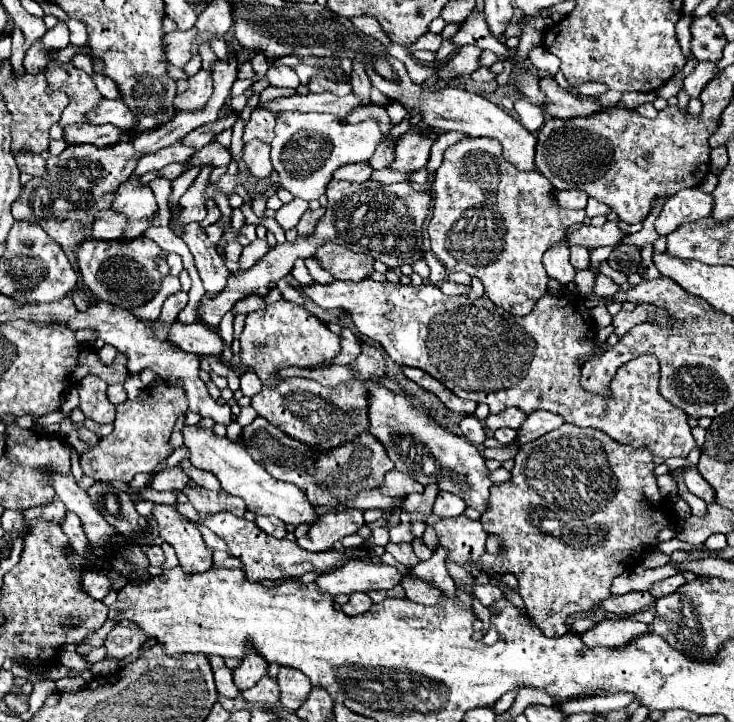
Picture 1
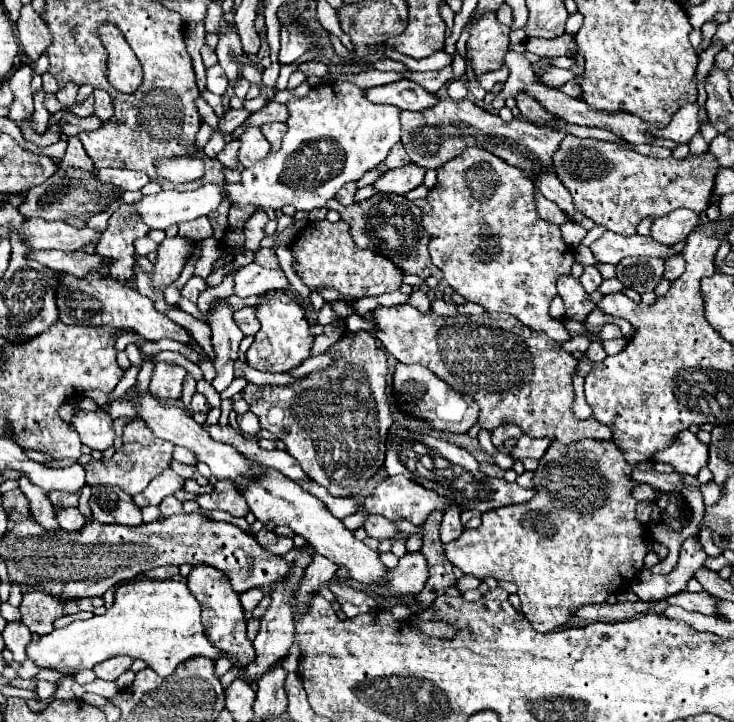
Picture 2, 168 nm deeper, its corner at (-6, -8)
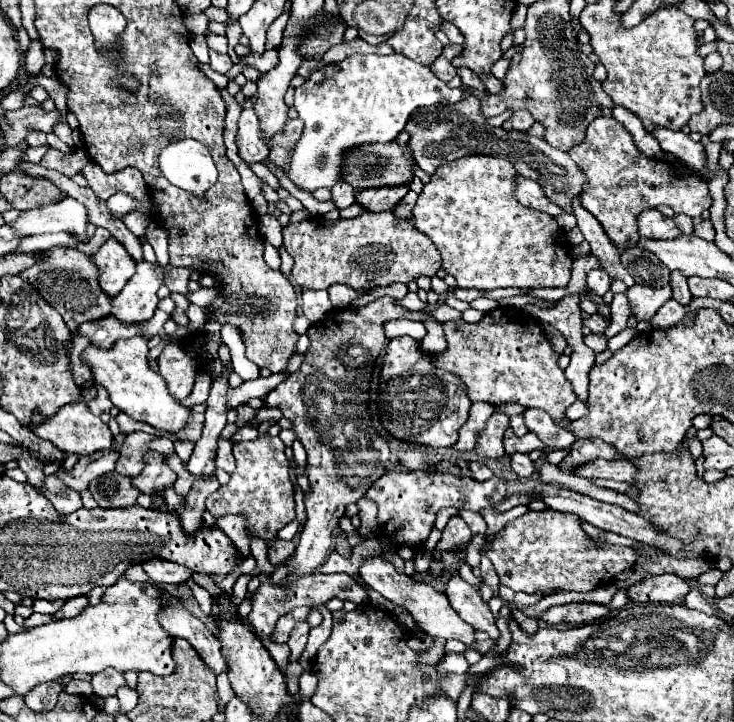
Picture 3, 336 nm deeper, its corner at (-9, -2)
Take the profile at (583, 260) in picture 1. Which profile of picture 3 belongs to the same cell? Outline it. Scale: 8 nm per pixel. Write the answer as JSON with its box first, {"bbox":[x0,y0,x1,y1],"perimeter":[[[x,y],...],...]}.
{"bbox":[587,270,611,296],"perimeter":[[[591,270],[591,272],[587,274],[587,286],[589,286],[595,294],[603,296],[603,294],[609,290],[609,286],[611,286],[611,278],[609,278],[609,274],[607,274],[605,270]]]}

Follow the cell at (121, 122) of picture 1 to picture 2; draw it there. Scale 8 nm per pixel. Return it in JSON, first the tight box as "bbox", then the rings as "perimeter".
{"bbox":[48,112,102,136],"perimeter":[[[56,112],[48,120],[48,126],[54,126],[54,124],[62,124],[62,134],[78,136],[82,130],[96,130],[96,128],[100,128],[102,120],[96,118],[96,116],[78,118],[74,114],[70,114],[70,112]]]}

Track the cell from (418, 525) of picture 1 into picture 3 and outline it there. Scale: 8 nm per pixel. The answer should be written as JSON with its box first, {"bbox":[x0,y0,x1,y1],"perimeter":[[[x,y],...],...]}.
{"bbox":[445,572,499,640],"perimeter":[[[457,572],[449,576],[445,584],[445,596],[467,624],[471,624],[475,630],[487,632],[493,640],[499,638],[499,630],[495,626],[495,618],[489,610],[489,604],[481,598],[479,590],[467,584]]]}

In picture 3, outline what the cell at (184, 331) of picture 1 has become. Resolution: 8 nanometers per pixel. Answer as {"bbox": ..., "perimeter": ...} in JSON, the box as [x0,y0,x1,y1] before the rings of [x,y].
{"bbox":[21,248,113,332],"perimeter":[[[51,248],[49,258],[45,262],[39,262],[39,264],[27,268],[25,272],[21,272],[21,276],[27,282],[31,282],[33,286],[37,286],[37,290],[41,290],[41,296],[53,308],[59,310],[59,314],[63,316],[63,320],[65,320],[65,324],[69,326],[71,332],[81,322],[107,318],[111,314],[111,300],[113,298],[109,294],[105,294],[101,284],[99,284],[99,268],[95,266],[91,256],[85,256],[85,254],[77,252],[77,250]]]}

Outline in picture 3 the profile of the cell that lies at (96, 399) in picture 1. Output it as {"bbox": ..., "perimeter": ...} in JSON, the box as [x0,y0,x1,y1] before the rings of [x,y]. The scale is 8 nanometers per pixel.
{"bbox":[35,404,113,454],"perimeter":[[[67,404],[63,406],[53,418],[37,426],[35,434],[43,440],[49,440],[53,446],[57,446],[63,452],[75,452],[75,454],[93,454],[97,450],[109,450],[113,444],[113,434],[109,426],[95,416],[85,404]]]}

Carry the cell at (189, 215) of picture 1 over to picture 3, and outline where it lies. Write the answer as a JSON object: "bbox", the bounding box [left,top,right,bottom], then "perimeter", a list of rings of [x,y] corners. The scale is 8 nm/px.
{"bbox":[113,262,165,322],"perimeter":[[[139,262],[137,274],[113,298],[113,316],[123,322],[143,322],[157,310],[157,290],[165,284],[165,266],[159,262]]]}

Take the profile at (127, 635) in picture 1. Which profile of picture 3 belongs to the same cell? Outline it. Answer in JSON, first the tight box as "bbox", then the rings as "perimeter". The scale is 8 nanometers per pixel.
{"bbox":[91,668,125,698],"perimeter":[[[107,668],[107,670],[103,670],[103,672],[93,674],[91,684],[93,684],[93,688],[95,688],[95,694],[97,694],[99,698],[105,698],[105,696],[113,696],[119,686],[125,686],[125,676],[123,676],[123,672],[119,672],[119,670]]]}

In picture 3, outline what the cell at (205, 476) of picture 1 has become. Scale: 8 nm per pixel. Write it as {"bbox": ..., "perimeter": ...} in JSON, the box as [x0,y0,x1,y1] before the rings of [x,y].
{"bbox":[151,438,175,456],"perimeter":[[[157,438],[157,440],[153,440],[151,442],[151,446],[153,446],[153,450],[155,452],[159,452],[159,454],[163,454],[163,456],[169,456],[169,454],[173,454],[175,452],[175,446],[173,446],[173,442],[169,440],[169,438]]]}

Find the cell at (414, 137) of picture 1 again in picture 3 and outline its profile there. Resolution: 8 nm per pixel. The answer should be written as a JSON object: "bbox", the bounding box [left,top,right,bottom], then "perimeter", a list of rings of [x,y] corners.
{"bbox":[357,184,409,212],"perimeter":[[[409,184],[383,186],[383,188],[365,188],[357,194],[357,202],[371,212],[391,210],[405,194],[409,192]]]}

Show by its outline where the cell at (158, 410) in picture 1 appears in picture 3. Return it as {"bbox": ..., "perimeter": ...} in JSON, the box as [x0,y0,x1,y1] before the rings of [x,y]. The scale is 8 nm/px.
{"bbox":[115,432,157,478],"perimeter":[[[131,432],[125,436],[125,442],[119,450],[119,458],[115,462],[115,472],[135,478],[145,468],[145,454],[151,452],[149,442],[157,440],[157,434],[147,432]]]}

